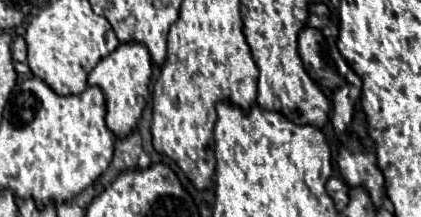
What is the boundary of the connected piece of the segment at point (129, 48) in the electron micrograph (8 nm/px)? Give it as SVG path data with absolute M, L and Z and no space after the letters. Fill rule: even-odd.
M120 44L116 52L102 58L100 64L88 74L88 86L98 86L104 92L106 98L106 126L116 138L126 138L136 130L136 124L142 116L142 110L146 108L148 100L148 86L152 78L152 58L148 50L138 44Z

